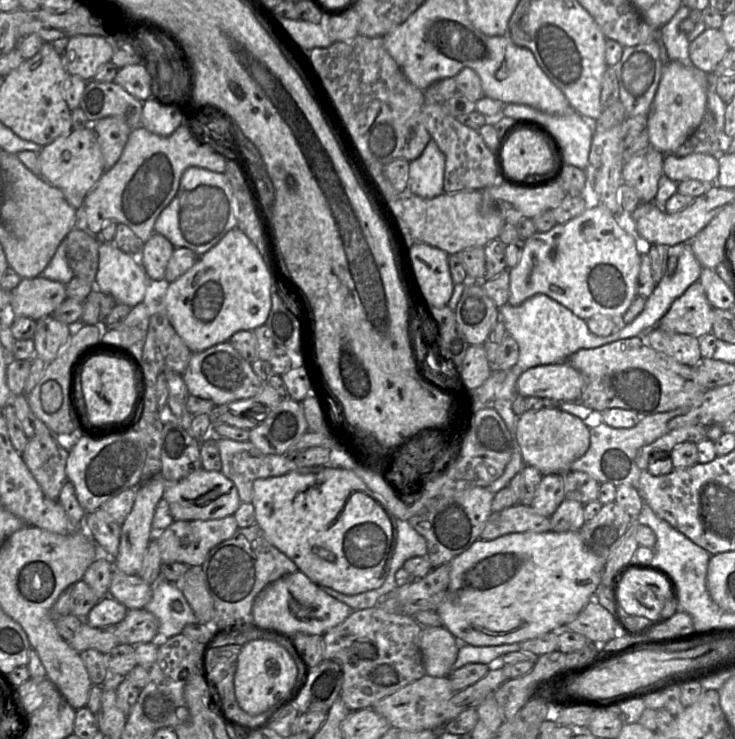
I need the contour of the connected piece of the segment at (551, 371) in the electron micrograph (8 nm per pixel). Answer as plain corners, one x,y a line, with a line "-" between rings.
567,361
532,367
517,380
516,392
524,397
579,402
585,380

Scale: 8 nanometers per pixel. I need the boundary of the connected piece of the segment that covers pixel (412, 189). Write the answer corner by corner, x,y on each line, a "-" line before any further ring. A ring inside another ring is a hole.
432,138
422,154
409,163
407,193
431,199
444,193
445,156

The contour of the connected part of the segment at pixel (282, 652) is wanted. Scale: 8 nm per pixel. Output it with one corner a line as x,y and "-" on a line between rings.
252,635
242,643
234,678
237,702
243,711
251,716
260,715
272,709
283,699
297,678
297,665
293,657
275,640
260,639

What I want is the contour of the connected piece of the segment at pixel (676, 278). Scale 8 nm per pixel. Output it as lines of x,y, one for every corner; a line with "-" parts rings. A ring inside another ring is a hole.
690,243
678,244
680,246
677,267
673,275
663,275
660,282
656,285
652,294
646,298
643,311
629,324
621,324
617,329
624,331
621,338
630,336
642,336
648,330
657,326
659,320
667,313
672,303
679,298
693,283
698,281
702,271
701,265
696,260

